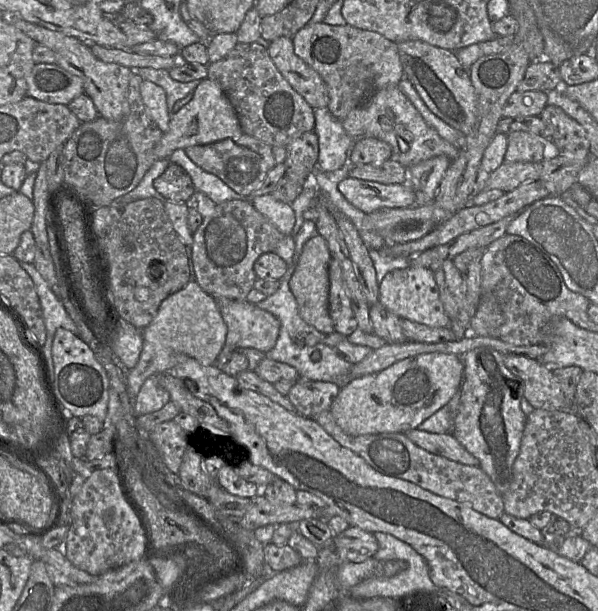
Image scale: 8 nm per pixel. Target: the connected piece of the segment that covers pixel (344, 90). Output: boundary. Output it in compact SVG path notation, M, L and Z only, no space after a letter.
M307 24L292 38L294 51L313 68L326 83L332 115L343 121L351 110L363 105L374 92L388 86L398 86L404 77L397 43L379 33L359 29L349 24Z

